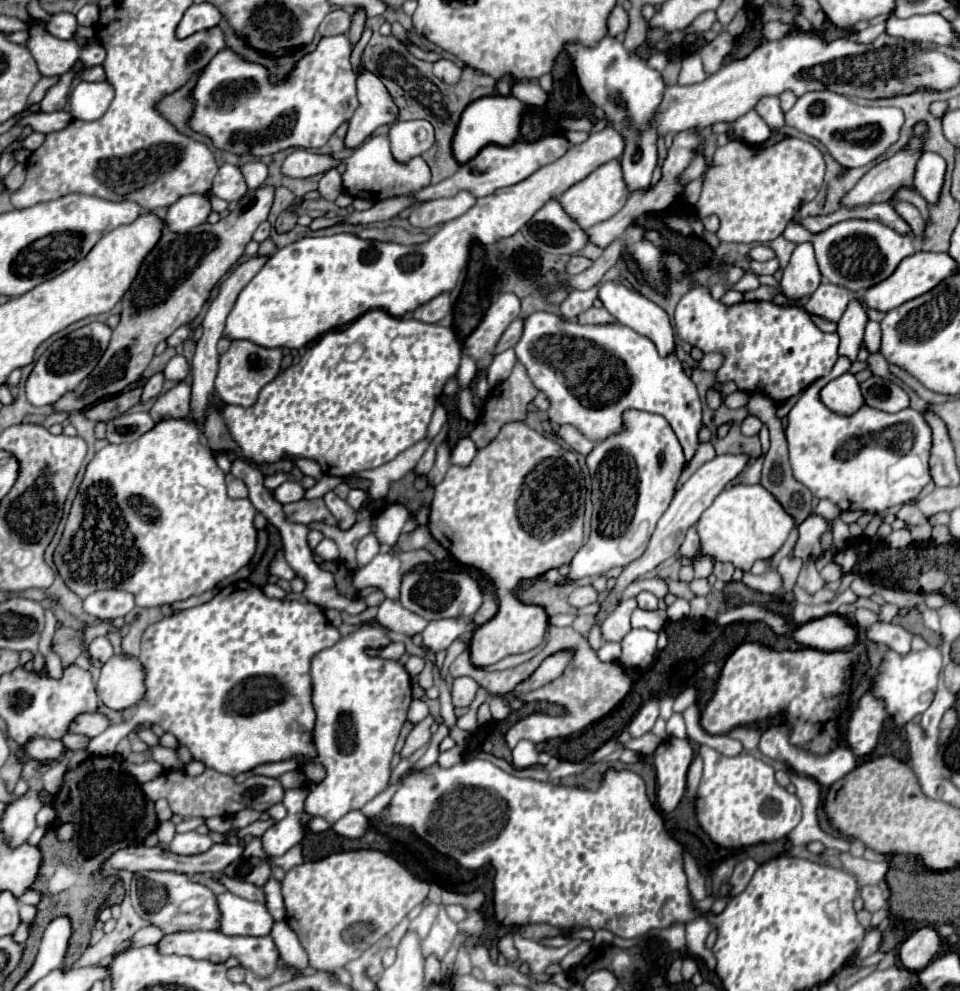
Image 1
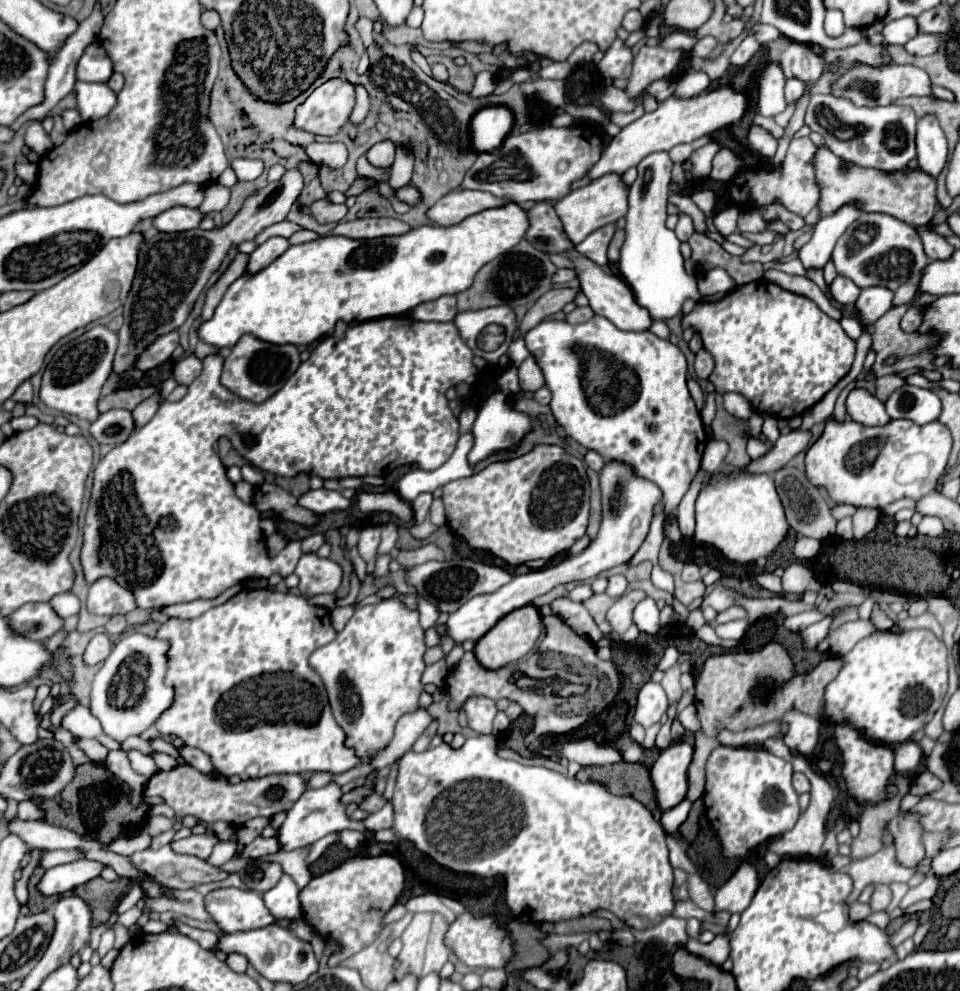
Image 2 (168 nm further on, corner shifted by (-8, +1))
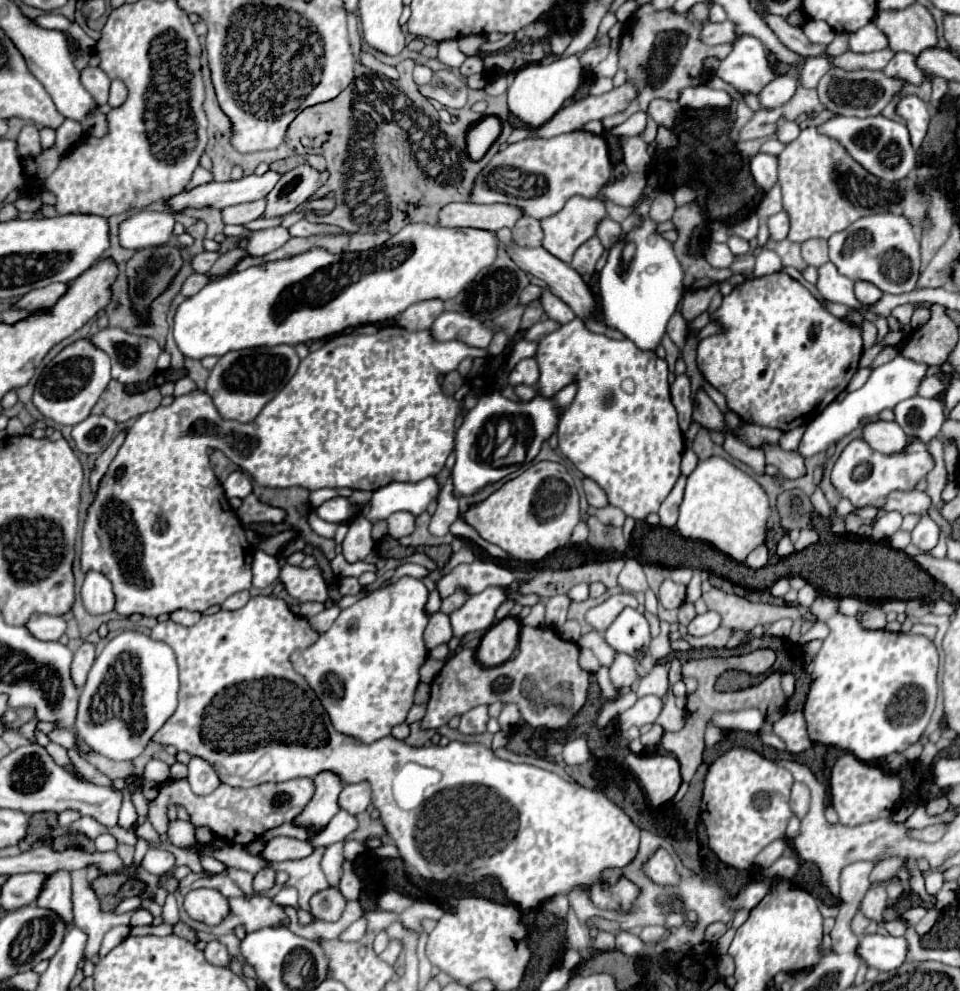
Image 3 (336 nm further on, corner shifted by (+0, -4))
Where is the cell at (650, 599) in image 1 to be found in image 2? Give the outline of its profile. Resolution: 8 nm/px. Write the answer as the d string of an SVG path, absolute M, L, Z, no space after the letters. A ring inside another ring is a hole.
M645 598L641 600L633 610L633 624L639 628L639 632L657 636L662 628L659 622L659 608L655 606L655 600Z

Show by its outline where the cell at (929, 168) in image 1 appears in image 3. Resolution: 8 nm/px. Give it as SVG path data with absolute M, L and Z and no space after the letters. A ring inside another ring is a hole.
M909 95L909 97L901 97L899 105L897 105L897 113L905 119L909 135L911 135L911 145L913 149L921 149L921 143L927 135L929 129L929 121L931 121L931 111L929 105L923 103L917 95Z

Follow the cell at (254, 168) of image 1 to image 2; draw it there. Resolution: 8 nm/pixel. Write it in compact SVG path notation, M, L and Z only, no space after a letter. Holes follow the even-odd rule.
M237 158L231 160L229 166L237 174L239 180L255 180L263 172L263 162L261 160L249 160L249 158Z

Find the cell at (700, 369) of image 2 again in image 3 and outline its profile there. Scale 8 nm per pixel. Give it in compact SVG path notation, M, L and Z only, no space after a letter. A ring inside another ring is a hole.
M687 373L677 375L675 383L671 385L671 397L673 405L679 413L679 425L683 431L689 429L693 423L693 399L691 399L691 379Z

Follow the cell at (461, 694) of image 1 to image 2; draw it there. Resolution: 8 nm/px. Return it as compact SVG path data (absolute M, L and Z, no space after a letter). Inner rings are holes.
M469 698L463 706L467 720L469 720L469 728L473 728L477 734L491 734L493 730L493 718L497 714L495 702L491 698Z

